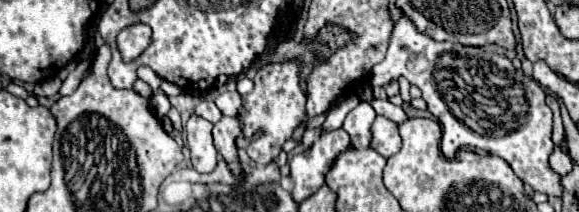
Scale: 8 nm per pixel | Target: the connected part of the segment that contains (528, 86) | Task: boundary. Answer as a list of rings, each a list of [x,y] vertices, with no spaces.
[[[401,16],[395,24],[387,56],[371,68],[371,84],[385,86],[389,80],[405,76],[423,92],[427,110],[443,126],[443,154],[451,158],[457,148],[483,148],[509,162],[513,172],[535,192],[561,196],[559,176],[551,172],[547,158],[551,142],[551,108],[545,104],[545,90],[521,70],[517,72],[509,58],[485,52],[475,46],[455,42],[435,42],[417,32],[417,28]]]

